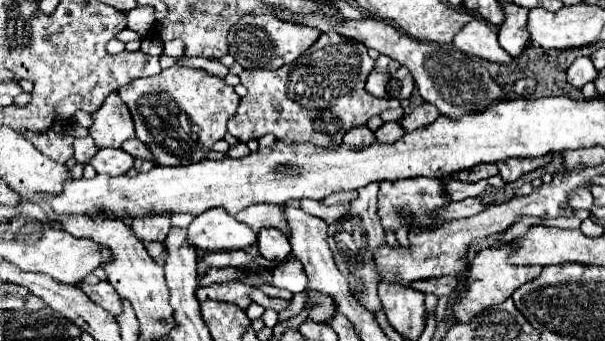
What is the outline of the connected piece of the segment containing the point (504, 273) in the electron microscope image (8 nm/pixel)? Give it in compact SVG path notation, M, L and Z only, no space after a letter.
M503 243L499 247L487 247L481 249L477 253L477 257L473 259L471 267L469 267L469 275L467 275L467 287L465 287L465 295L461 295L457 299L457 303L453 305L455 317L457 321L469 321L473 315L477 315L481 309L491 307L491 305L499 305L505 299L509 299L521 285L533 281L539 273L541 273L541 265L511 265L509 263L509 255L513 253L513 243Z

